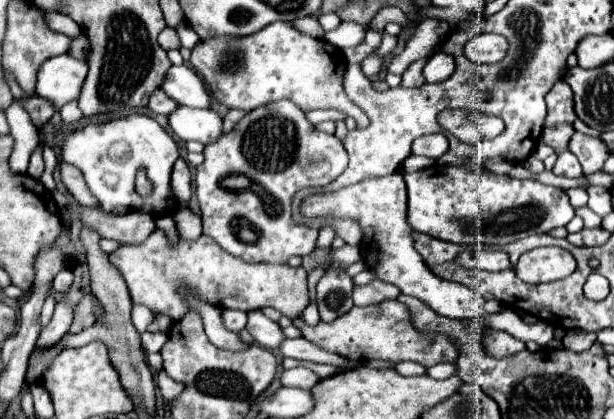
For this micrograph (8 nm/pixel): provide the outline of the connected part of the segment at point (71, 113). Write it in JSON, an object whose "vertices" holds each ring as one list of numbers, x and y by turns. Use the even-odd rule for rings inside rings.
{"vertices":[[72,100,72,102,64,104,64,108,60,108,60,116,62,116,62,120,64,120,66,124,80,120,80,118,82,118,82,112,80,112,80,108,78,108,78,100]]}

